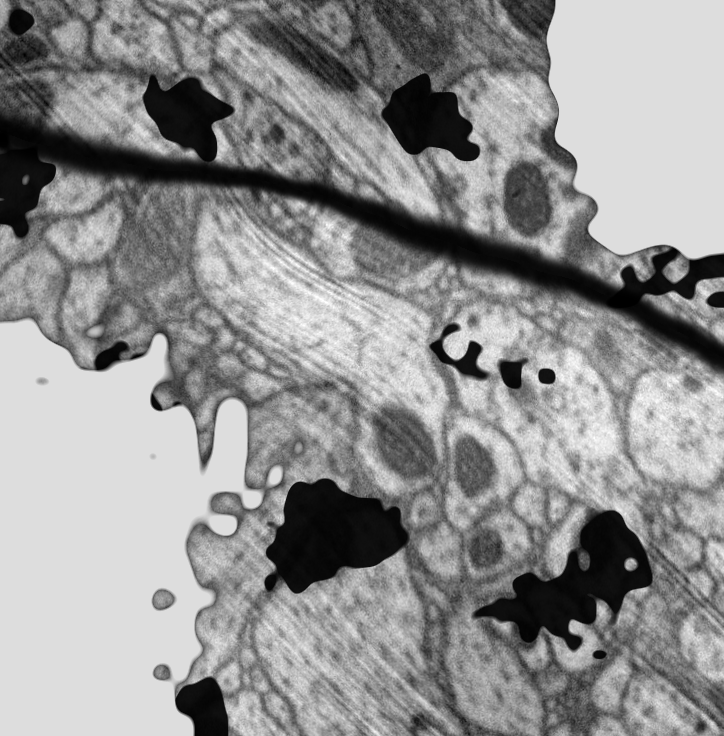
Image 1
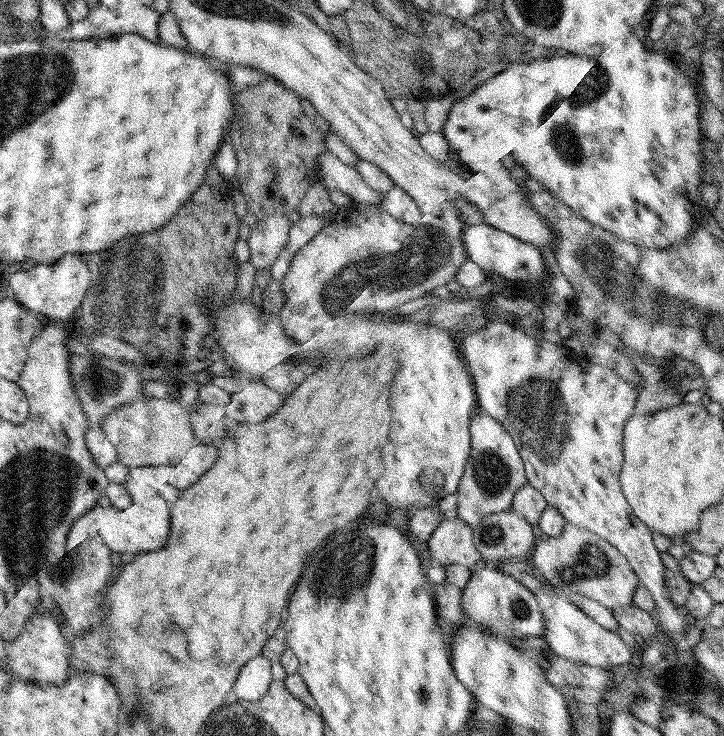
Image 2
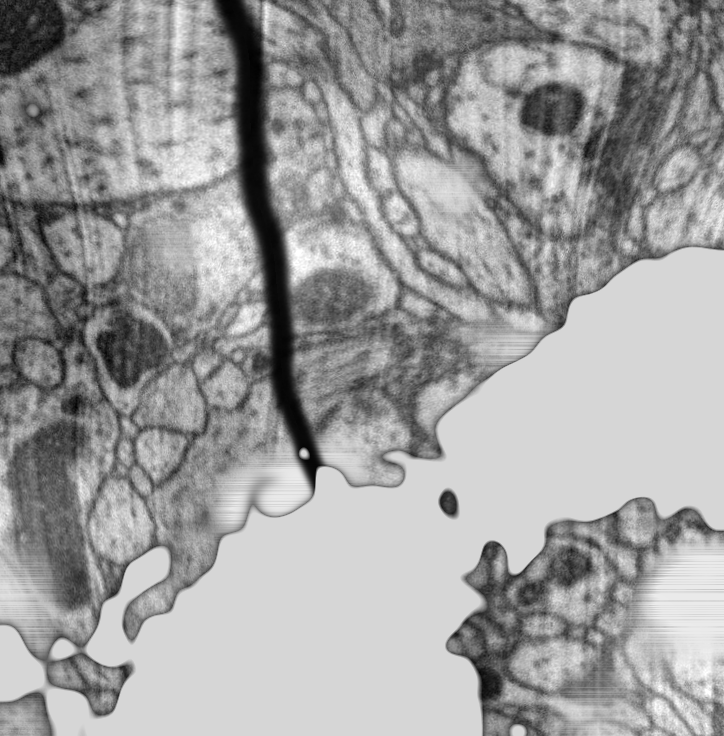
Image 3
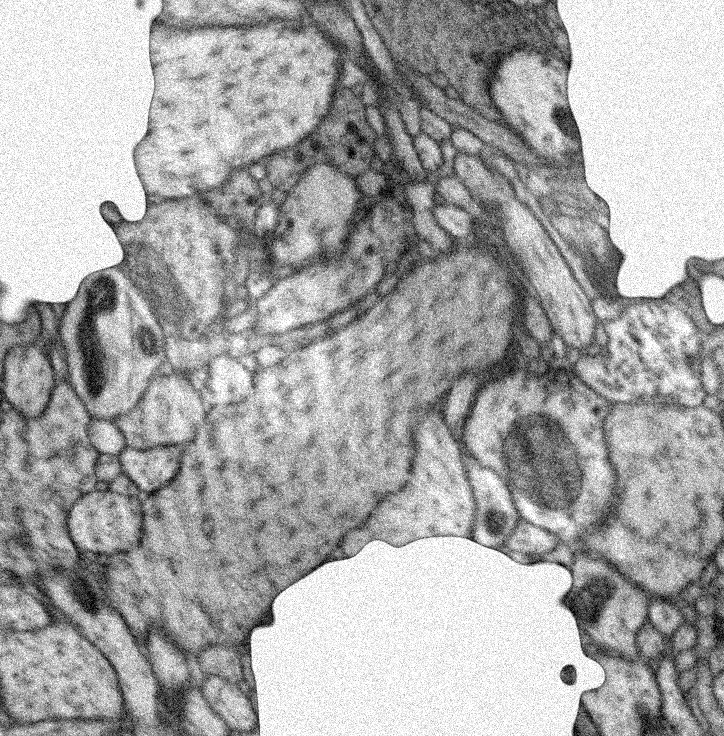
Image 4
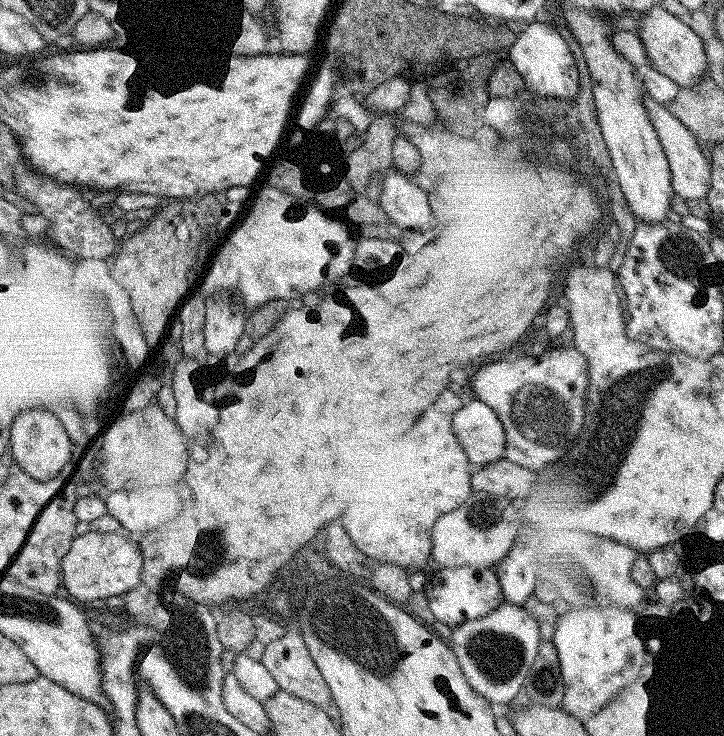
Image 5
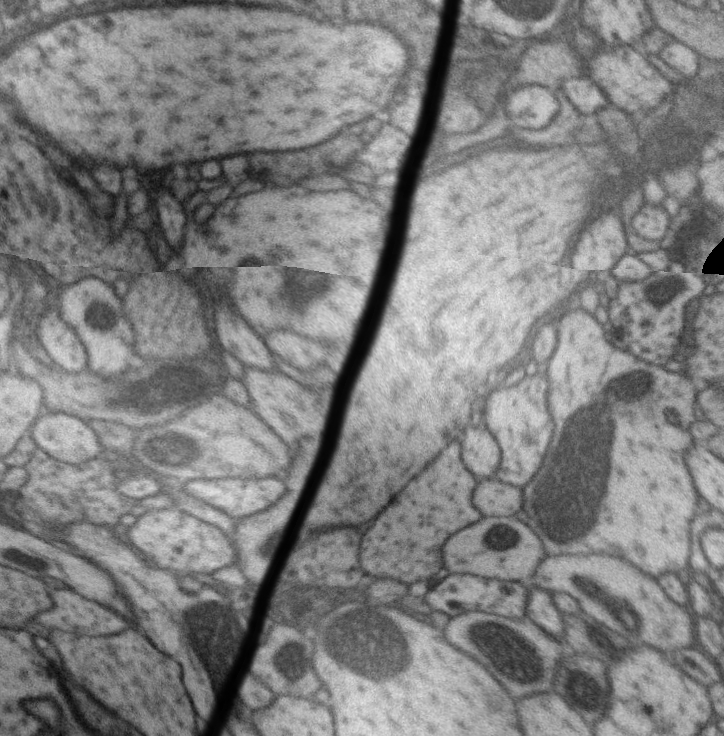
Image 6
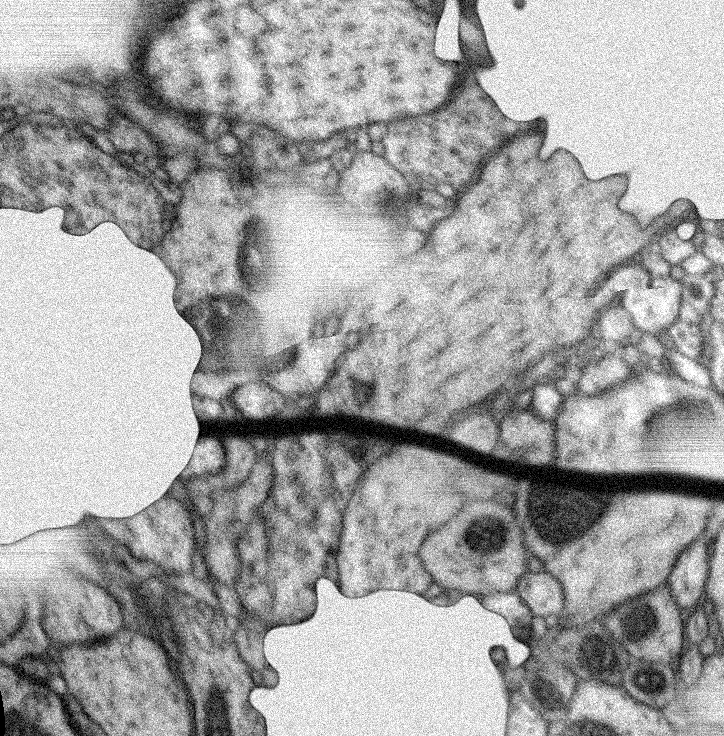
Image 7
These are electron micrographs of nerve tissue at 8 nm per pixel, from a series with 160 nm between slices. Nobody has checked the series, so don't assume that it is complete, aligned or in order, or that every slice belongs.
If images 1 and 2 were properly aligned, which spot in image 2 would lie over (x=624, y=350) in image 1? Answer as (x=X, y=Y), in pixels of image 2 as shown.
(x=644, y=386)

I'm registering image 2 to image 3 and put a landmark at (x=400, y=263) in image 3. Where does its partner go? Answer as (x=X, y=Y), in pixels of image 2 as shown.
(x=444, y=230)

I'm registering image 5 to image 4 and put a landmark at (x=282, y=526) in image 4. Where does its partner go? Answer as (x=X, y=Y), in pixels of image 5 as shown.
(x=291, y=502)

